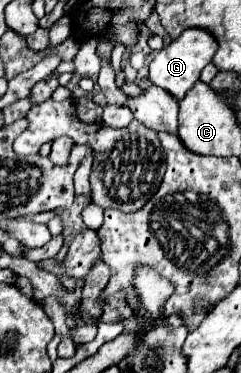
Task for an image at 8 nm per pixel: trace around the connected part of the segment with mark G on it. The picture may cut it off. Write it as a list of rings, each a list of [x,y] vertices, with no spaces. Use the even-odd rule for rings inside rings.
[[[186,29],[168,47],[160,49],[160,53],[152,59],[148,79],[152,85],[164,89],[166,93],[170,93],[180,101],[184,99],[188,89],[192,89],[192,85],[198,81],[200,71],[212,61],[214,53],[216,53],[216,41],[212,41],[210,33],[204,33],[204,29]]]

